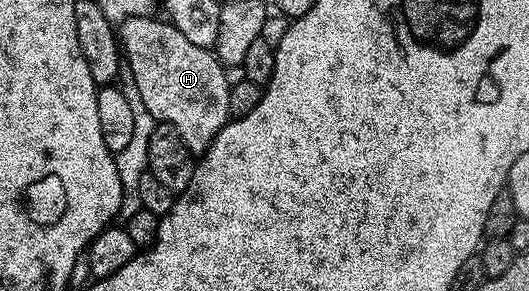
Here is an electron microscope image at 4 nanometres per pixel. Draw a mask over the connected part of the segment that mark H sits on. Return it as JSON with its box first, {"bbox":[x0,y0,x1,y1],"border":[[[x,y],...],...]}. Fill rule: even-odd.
{"bbox":[123,16,231,155],"border":[[[152,16],[135,17],[124,26],[123,51],[127,56],[127,71],[133,75],[132,84],[139,87],[139,95],[154,122],[175,127],[194,155],[204,155],[231,120],[231,77],[225,74],[228,73],[226,66],[217,60],[216,52],[195,47],[195,43],[168,20],[153,20]]]}

